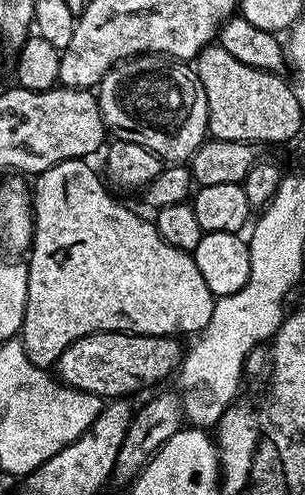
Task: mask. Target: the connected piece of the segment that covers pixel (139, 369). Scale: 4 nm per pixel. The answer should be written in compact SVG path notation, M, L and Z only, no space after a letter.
M98 330L96 334L90 334L79 338L61 352L61 356L55 361L53 367L58 381L65 386L72 386L74 390L95 394L104 400L123 400L134 390L142 386L155 386L162 378L167 378L180 365L184 357L184 347L179 347L180 339L165 334L125 334L121 330Z

